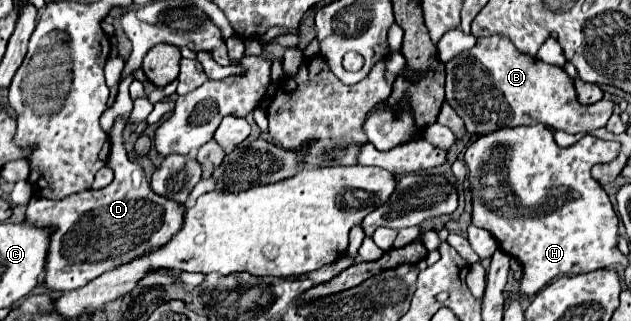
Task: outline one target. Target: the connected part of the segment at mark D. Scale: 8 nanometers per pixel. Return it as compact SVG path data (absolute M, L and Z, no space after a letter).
M118 118L110 132L112 150L108 156L108 166L114 170L112 184L102 190L84 190L82 194L72 194L72 198L66 198L64 202L52 202L46 198L32 198L28 202L26 222L34 224L36 228L54 228L42 280L46 290L76 290L108 270L166 246L184 226L186 206L158 196L150 188L140 164L128 158L122 146L124 126L124 118Z

